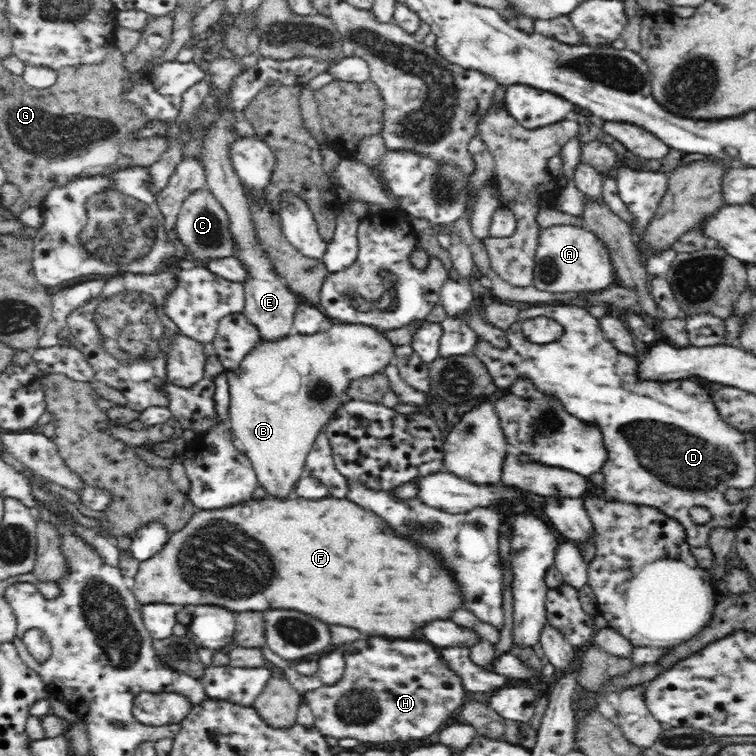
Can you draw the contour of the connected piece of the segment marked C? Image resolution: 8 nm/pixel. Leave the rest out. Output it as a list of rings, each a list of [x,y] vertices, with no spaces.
[[[198,189],[187,196],[180,207],[174,227],[175,236],[185,245],[188,259],[196,260],[198,267],[204,267],[204,261],[211,257],[234,256],[234,239],[230,232],[228,213],[213,193]]]

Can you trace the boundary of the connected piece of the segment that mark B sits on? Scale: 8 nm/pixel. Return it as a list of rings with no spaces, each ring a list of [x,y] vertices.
[[[334,324],[316,333],[292,332],[278,340],[260,340],[246,353],[236,371],[225,370],[230,392],[230,431],[236,443],[250,459],[258,485],[276,498],[288,498],[302,476],[307,454],[317,434],[324,430],[337,408],[351,398],[345,390],[358,378],[380,372],[394,361],[394,345],[378,329],[365,324]]]

